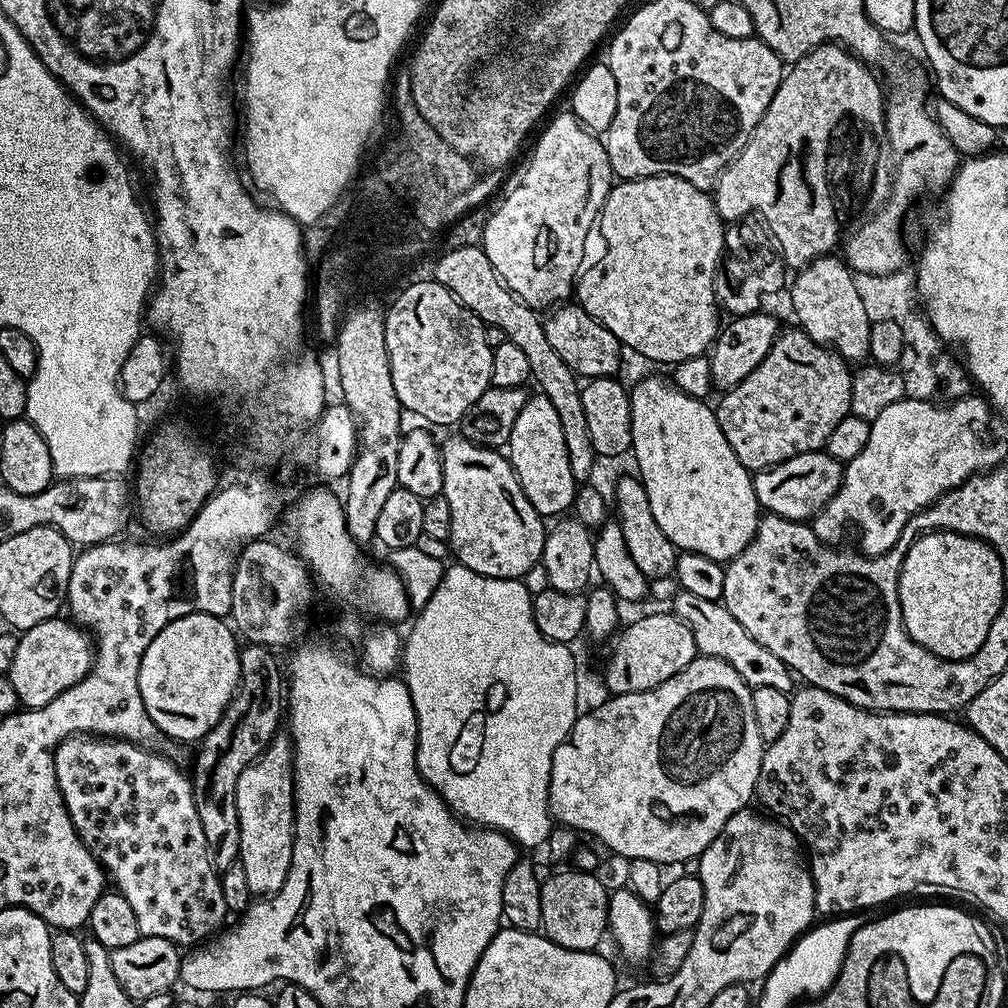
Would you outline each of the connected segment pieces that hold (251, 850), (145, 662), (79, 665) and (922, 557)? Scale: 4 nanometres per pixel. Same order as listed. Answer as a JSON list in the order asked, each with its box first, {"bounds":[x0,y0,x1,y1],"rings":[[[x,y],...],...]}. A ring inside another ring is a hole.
[{"bounds":[238,734,294,894],"rings":[[[277,734],[264,748],[262,755],[242,770],[242,778],[238,778],[238,862],[246,874],[246,886],[254,894],[274,894],[288,877],[294,838],[293,767],[291,739],[287,735]]]},{"bounds":[138,612,241,742],"rings":[[[191,612],[189,616],[183,616],[177,620],[172,620],[162,631],[156,635],[154,642],[150,642],[150,646],[146,646],[146,654],[142,654],[142,662],[140,663],[140,673],[138,674],[138,686],[142,690],[142,702],[146,706],[146,714],[150,714],[150,718],[155,722],[157,729],[161,733],[164,732],[172,740],[193,740],[199,742],[203,740],[211,728],[222,718],[222,714],[228,708],[232,697],[236,695],[236,689],[240,686],[240,650],[241,645],[236,644],[238,636],[235,631],[225,621],[218,616],[210,614],[202,614],[201,612]]]},{"bounds":[6,618,94,709],"rings":[[[53,618],[38,622],[38,626],[25,628],[18,636],[18,651],[6,674],[12,683],[12,692],[21,700],[25,709],[41,708],[46,702],[54,702],[58,694],[70,690],[92,669],[94,644],[89,633],[71,619]]]},{"bounds":[899,529,1006,660],"rings":[[[944,529],[920,536],[914,546],[908,548],[903,569],[899,572],[899,605],[902,606],[903,624],[911,640],[944,660],[964,660],[973,656],[989,636],[990,626],[1006,602],[1004,572],[1006,566],[992,545],[976,536]]]}]

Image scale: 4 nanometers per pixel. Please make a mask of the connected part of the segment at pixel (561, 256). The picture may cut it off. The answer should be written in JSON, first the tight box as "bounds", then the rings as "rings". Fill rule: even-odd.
{"bounds":[482,110,613,310],"rings":[[[564,110],[561,116],[554,117],[545,126],[544,133],[532,148],[532,157],[520,176],[520,184],[505,194],[504,201],[484,224],[482,247],[486,258],[490,258],[490,266],[494,266],[501,282],[522,302],[537,310],[548,310],[568,300],[564,292],[568,290],[577,261],[580,261],[585,229],[603,199],[605,188],[613,182],[612,167],[603,143],[571,111]]]}

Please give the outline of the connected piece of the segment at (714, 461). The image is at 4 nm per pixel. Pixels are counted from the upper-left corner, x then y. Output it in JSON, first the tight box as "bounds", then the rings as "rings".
{"bounds":[630,376,762,562],"rings":[[[648,376],[630,392],[634,421],[630,452],[636,455],[635,471],[644,483],[650,510],[658,526],[662,526],[662,534],[670,538],[676,549],[721,562],[733,560],[746,550],[760,525],[762,509],[754,494],[752,476],[749,469],[738,462],[738,454],[730,450],[730,442],[726,442],[726,434],[722,434],[722,426],[718,426],[715,411],[707,408],[701,397],[687,396],[675,383],[665,380]]]}

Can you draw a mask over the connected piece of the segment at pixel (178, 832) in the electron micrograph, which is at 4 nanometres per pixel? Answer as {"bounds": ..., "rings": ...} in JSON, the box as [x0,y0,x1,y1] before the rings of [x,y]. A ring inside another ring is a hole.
{"bounds":[56,734,229,946],"rings":[[[73,734],[67,736],[56,747],[56,777],[60,793],[64,799],[66,810],[72,819],[74,830],[82,838],[82,842],[88,847],[92,856],[104,868],[105,873],[114,883],[115,891],[130,902],[134,914],[138,918],[138,930],[141,936],[157,936],[171,940],[177,946],[196,946],[207,941],[217,931],[216,927],[223,922],[224,916],[229,915],[226,906],[226,898],[222,898],[222,886],[220,885],[221,873],[212,863],[212,855],[208,853],[206,842],[206,830],[202,830],[202,821],[198,818],[198,810],[194,806],[192,797],[192,782],[187,771],[184,772],[172,760],[167,760],[160,752],[152,752],[151,747],[142,744],[133,744],[131,740],[118,740],[115,738],[101,738],[91,734]]]}

